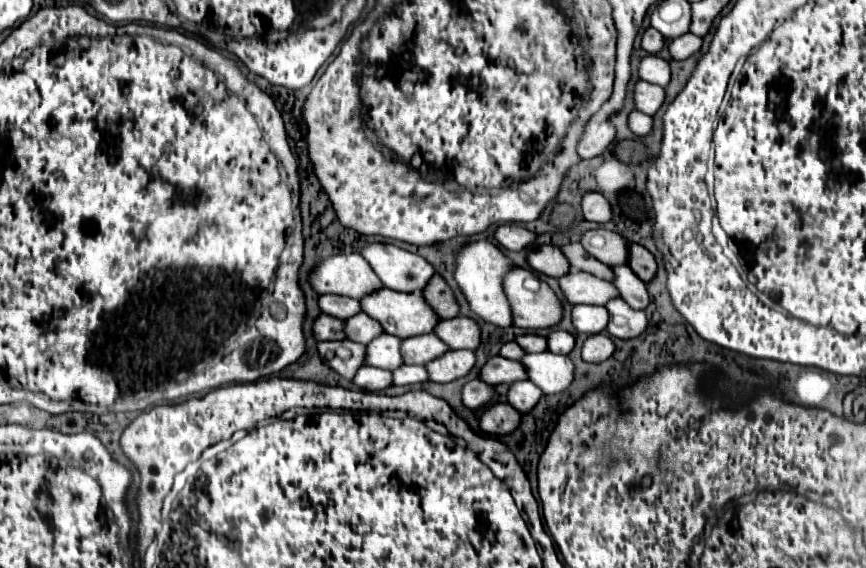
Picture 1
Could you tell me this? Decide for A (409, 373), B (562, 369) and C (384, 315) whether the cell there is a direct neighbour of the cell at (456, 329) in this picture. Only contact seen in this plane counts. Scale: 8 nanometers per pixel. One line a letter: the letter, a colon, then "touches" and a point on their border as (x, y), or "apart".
A: apart
B: apart
C: touches (435, 325)

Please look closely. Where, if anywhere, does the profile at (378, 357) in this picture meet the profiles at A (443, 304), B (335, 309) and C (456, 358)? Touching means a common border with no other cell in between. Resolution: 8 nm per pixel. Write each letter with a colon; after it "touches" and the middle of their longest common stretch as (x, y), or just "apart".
A: apart
B: apart
C: apart

